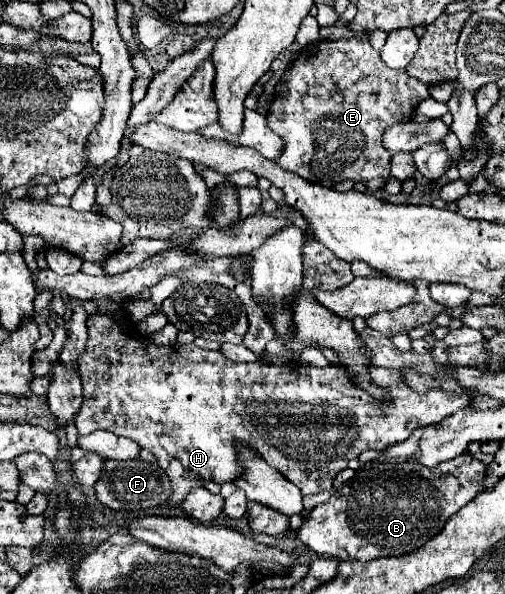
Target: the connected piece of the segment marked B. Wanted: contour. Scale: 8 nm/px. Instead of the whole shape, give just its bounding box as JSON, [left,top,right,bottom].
[295,452,487,560]

